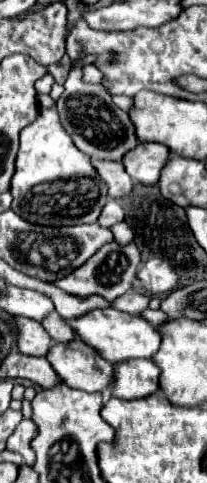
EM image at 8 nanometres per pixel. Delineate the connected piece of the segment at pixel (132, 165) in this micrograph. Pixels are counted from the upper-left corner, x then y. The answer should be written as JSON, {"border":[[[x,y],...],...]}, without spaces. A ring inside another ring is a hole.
{"border":[[[139,142],[127,156],[123,156],[121,164],[127,168],[127,174],[145,186],[153,186],[159,180],[159,172],[169,158],[169,148],[157,142]]]}

